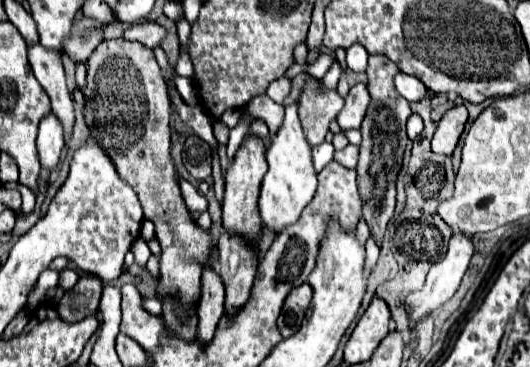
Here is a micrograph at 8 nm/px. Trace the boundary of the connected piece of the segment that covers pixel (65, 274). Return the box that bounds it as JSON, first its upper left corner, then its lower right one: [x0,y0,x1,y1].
[59,268,79,290]

